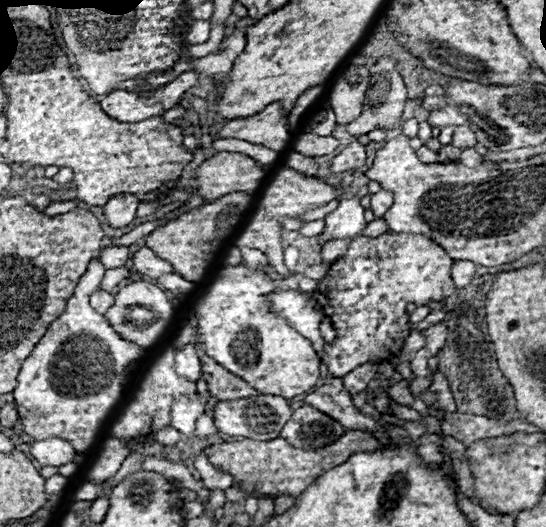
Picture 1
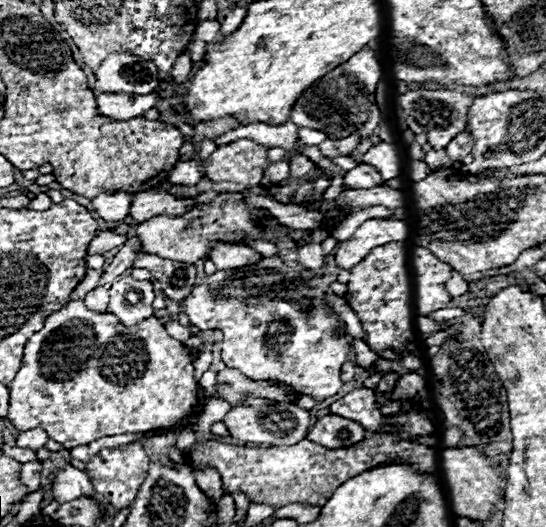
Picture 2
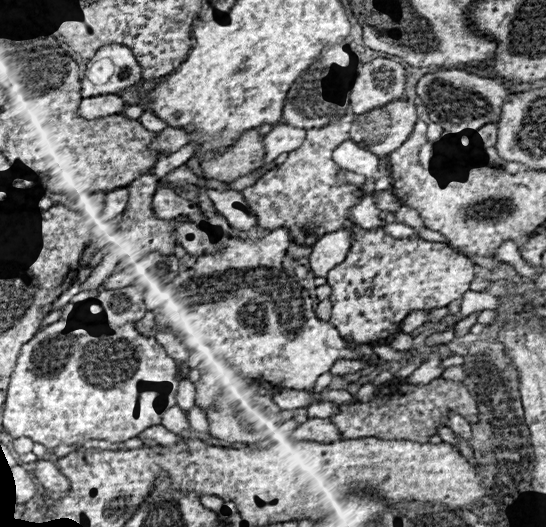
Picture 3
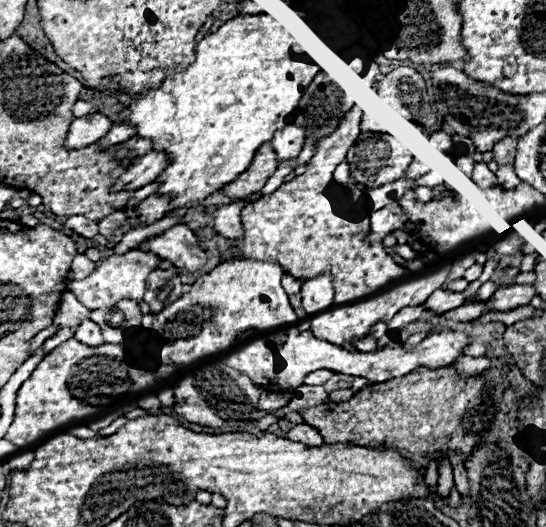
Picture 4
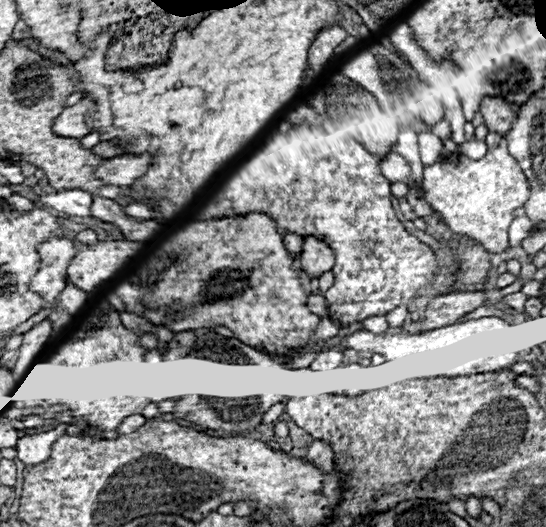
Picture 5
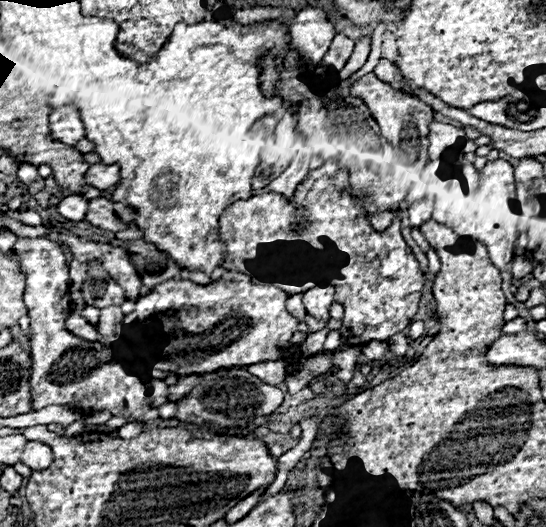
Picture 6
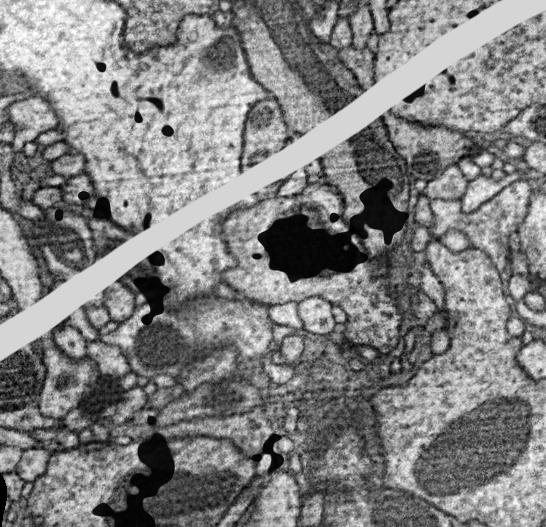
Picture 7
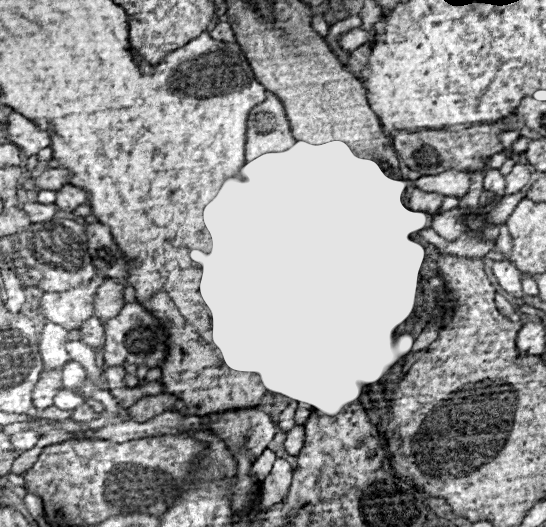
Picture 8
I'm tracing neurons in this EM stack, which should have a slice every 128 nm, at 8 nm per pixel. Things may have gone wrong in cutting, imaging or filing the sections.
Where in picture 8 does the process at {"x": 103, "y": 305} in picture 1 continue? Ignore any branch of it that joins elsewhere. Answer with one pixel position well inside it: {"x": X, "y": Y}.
{"x": 53, "y": 344}

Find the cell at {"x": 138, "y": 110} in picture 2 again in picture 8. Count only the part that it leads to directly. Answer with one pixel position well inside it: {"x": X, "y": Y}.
{"x": 23, "y": 132}

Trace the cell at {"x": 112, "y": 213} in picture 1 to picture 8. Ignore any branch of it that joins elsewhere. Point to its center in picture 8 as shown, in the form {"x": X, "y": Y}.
{"x": 40, "y": 213}

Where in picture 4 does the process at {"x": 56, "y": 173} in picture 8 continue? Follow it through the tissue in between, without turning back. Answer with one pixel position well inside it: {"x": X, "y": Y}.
{"x": 147, "y": 168}

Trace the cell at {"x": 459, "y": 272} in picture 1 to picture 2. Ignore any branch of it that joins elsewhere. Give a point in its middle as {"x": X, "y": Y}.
{"x": 458, "y": 286}

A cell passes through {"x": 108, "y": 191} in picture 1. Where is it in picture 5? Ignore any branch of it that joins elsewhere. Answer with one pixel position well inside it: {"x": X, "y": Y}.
{"x": 16, "y": 95}

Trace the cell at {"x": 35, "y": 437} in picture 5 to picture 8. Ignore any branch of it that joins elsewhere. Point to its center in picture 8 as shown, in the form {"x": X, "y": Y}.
{"x": 24, "y": 441}

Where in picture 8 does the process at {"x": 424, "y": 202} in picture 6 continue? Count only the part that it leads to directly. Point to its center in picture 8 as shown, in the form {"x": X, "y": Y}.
{"x": 471, "y": 245}

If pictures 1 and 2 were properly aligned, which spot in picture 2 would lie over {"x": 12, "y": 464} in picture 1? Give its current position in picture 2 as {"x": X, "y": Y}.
{"x": 0, "y": 452}

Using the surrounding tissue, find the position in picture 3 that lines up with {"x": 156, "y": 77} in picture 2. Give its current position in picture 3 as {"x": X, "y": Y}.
{"x": 146, "y": 74}

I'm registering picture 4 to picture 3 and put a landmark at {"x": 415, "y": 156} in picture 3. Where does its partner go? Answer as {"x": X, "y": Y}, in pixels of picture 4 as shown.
{"x": 419, "y": 180}

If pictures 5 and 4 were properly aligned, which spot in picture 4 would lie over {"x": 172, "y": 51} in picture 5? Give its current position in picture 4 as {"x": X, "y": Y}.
{"x": 169, "y": 70}

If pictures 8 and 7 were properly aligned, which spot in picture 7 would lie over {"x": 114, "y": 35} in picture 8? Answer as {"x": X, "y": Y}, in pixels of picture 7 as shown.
{"x": 108, "y": 25}

